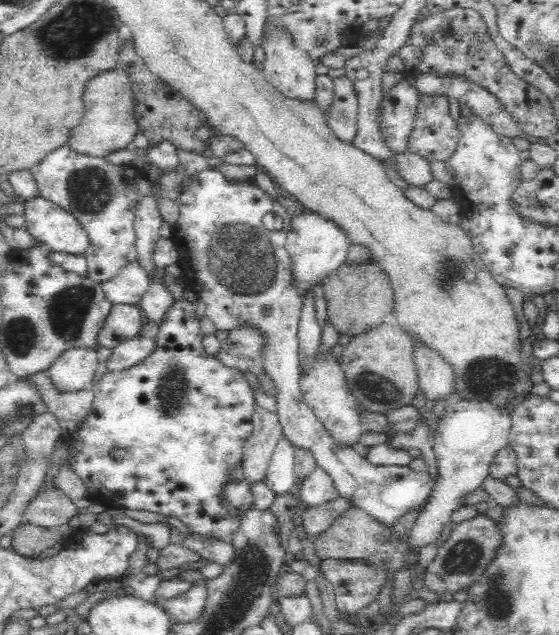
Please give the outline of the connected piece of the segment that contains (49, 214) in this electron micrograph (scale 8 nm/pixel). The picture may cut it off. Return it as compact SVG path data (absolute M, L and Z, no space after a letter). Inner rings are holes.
M39 195L24 201L24 228L50 251L82 255L88 247L88 234L70 212Z

